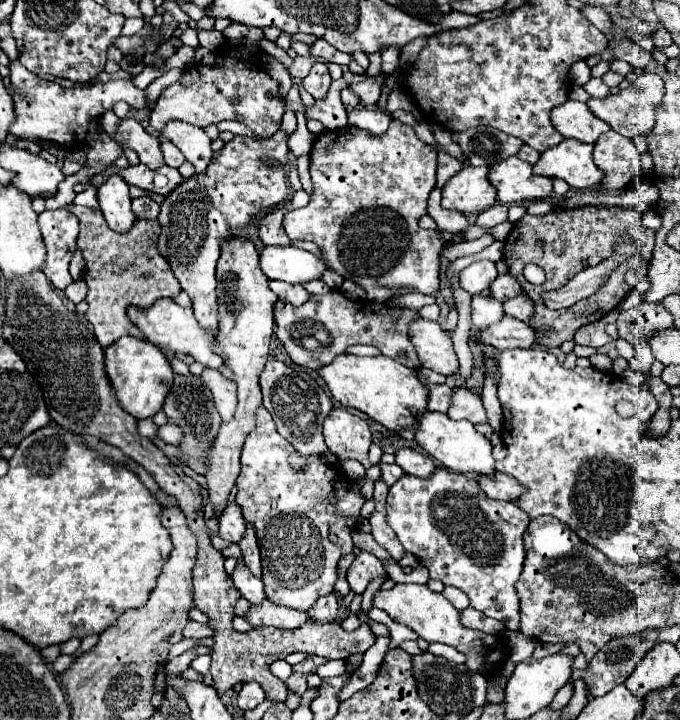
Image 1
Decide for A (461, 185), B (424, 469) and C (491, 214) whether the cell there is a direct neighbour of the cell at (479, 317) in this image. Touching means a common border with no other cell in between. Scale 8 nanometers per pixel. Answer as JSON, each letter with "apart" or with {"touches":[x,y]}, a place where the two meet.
{"A":"apart","B":"apart","C":"apart"}

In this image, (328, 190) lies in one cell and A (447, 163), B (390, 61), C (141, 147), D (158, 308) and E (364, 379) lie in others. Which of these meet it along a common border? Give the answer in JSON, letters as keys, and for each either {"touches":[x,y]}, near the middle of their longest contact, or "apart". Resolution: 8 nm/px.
{"A":{"touches":[435,167]},"B":"apart","C":"apart","D":"apart","E":"apart"}

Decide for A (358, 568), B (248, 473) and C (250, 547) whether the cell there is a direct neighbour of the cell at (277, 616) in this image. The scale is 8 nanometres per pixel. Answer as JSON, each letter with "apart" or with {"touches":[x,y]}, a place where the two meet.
{"A":"apart","B":{"touches":[285,605]},"C":"apart"}

